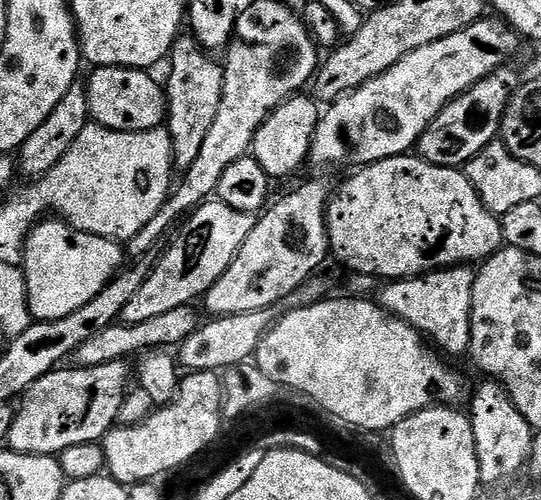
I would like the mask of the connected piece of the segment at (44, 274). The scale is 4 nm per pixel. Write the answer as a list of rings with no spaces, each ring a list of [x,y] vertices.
[[[59,218],[41,220],[28,236],[22,265],[30,312],[36,320],[57,320],[82,310],[117,276],[123,260],[125,249],[115,240],[77,232]]]

